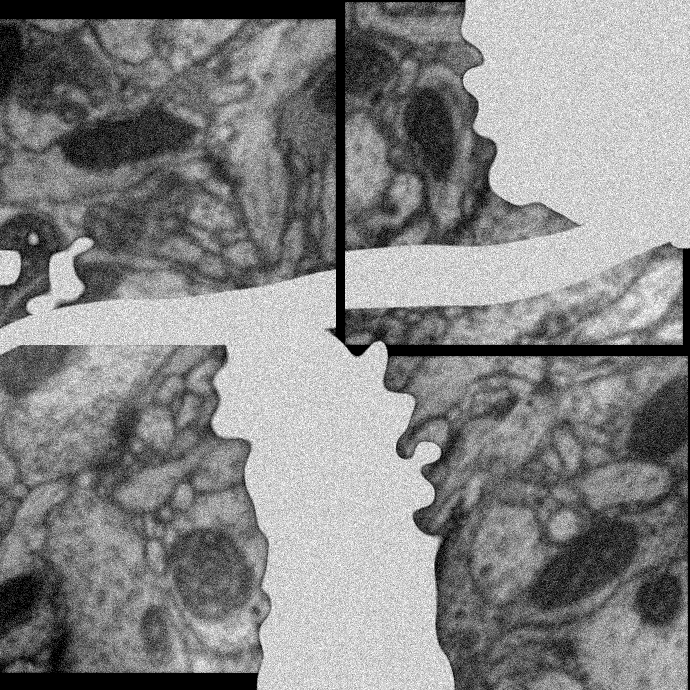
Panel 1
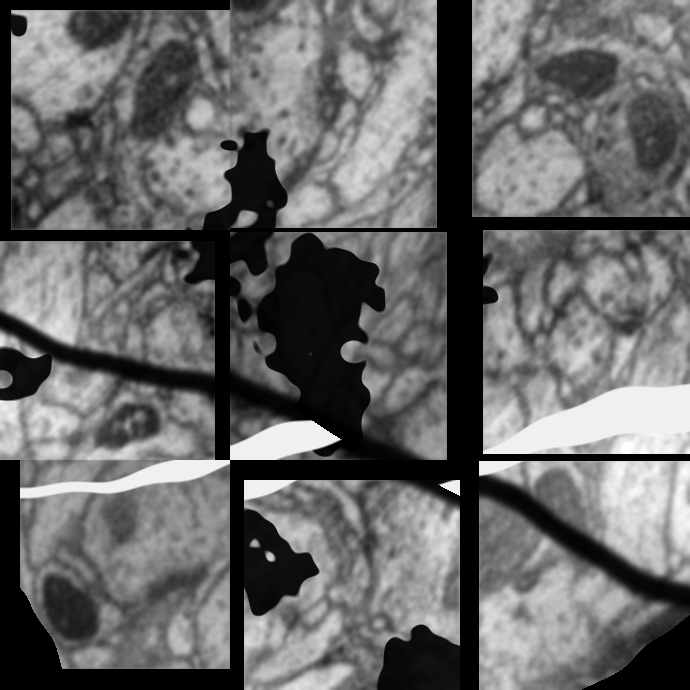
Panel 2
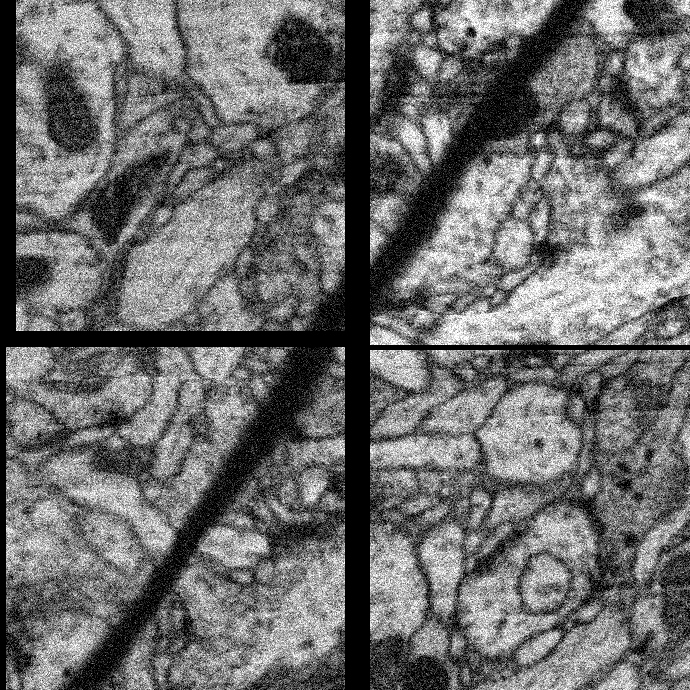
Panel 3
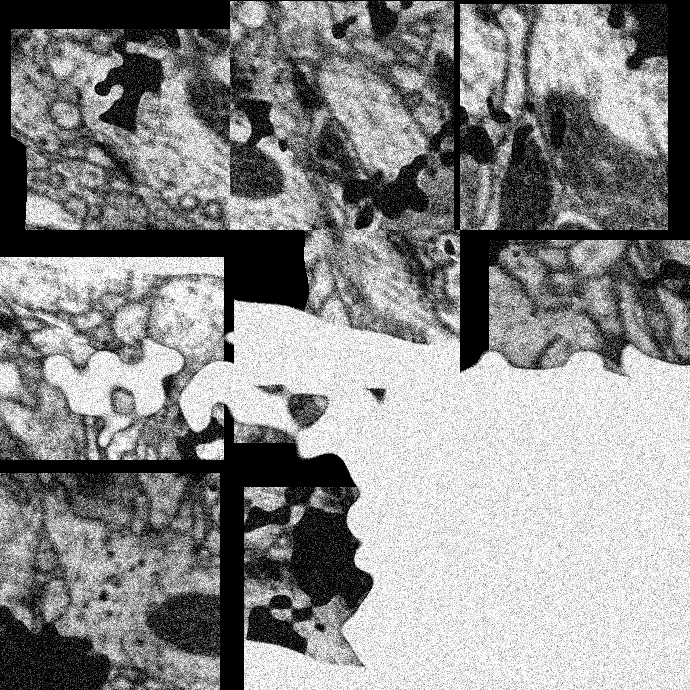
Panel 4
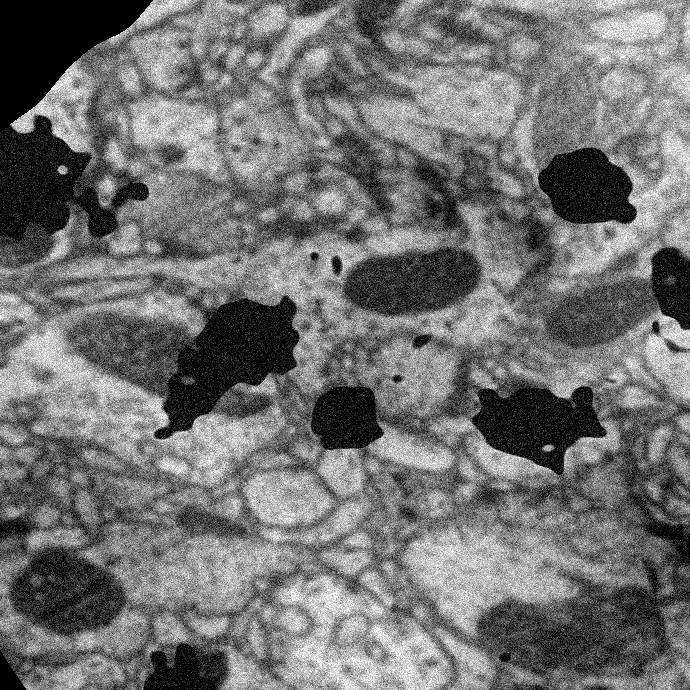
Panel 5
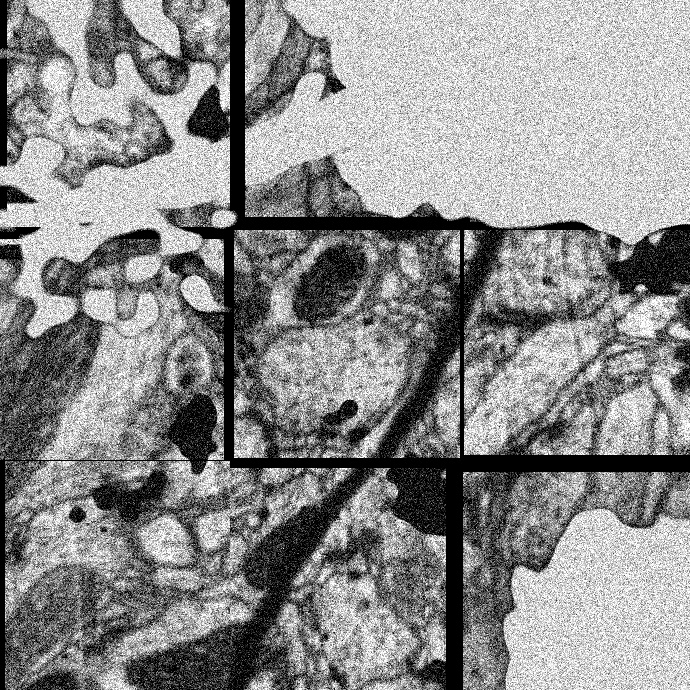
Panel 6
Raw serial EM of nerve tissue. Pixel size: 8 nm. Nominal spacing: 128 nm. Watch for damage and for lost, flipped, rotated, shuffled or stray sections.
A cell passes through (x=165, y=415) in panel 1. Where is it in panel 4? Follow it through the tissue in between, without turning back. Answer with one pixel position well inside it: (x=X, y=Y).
(x=68, y=345)

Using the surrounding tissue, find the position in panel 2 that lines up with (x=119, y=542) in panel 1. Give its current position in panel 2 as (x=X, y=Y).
(x=293, y=525)

